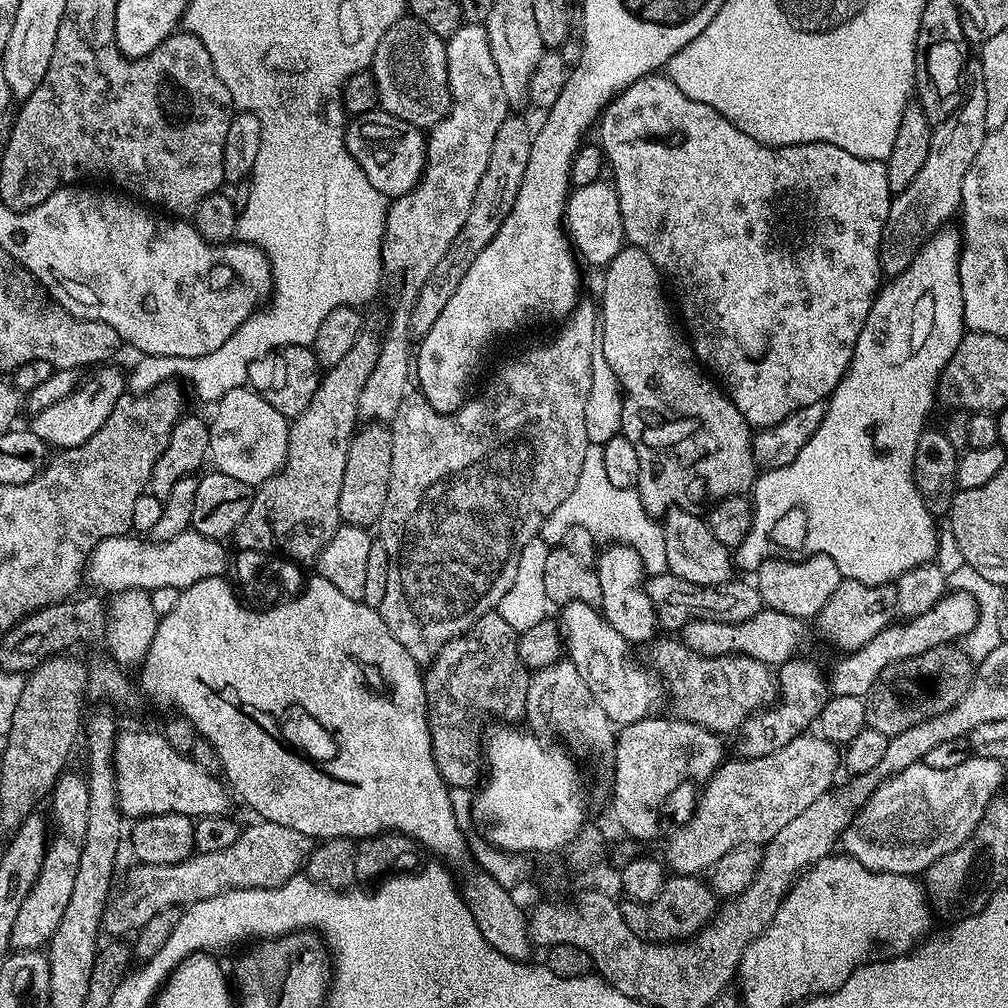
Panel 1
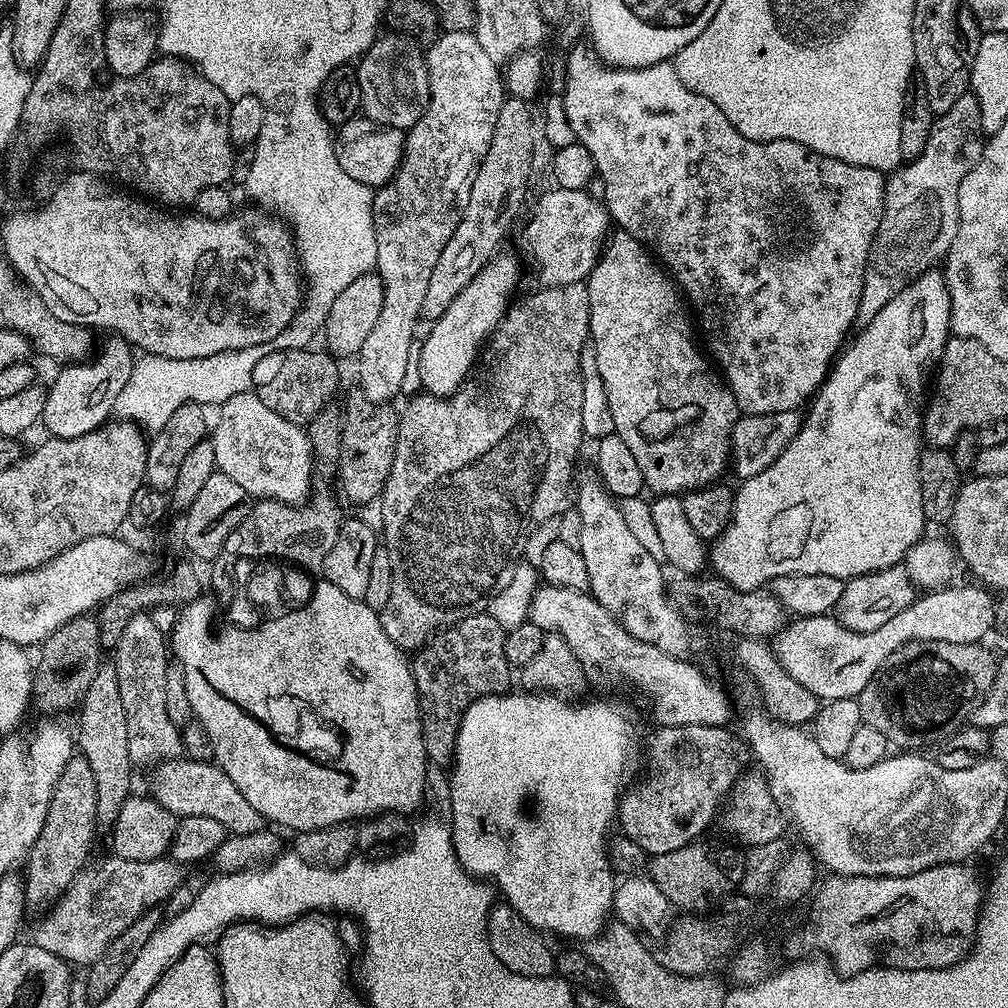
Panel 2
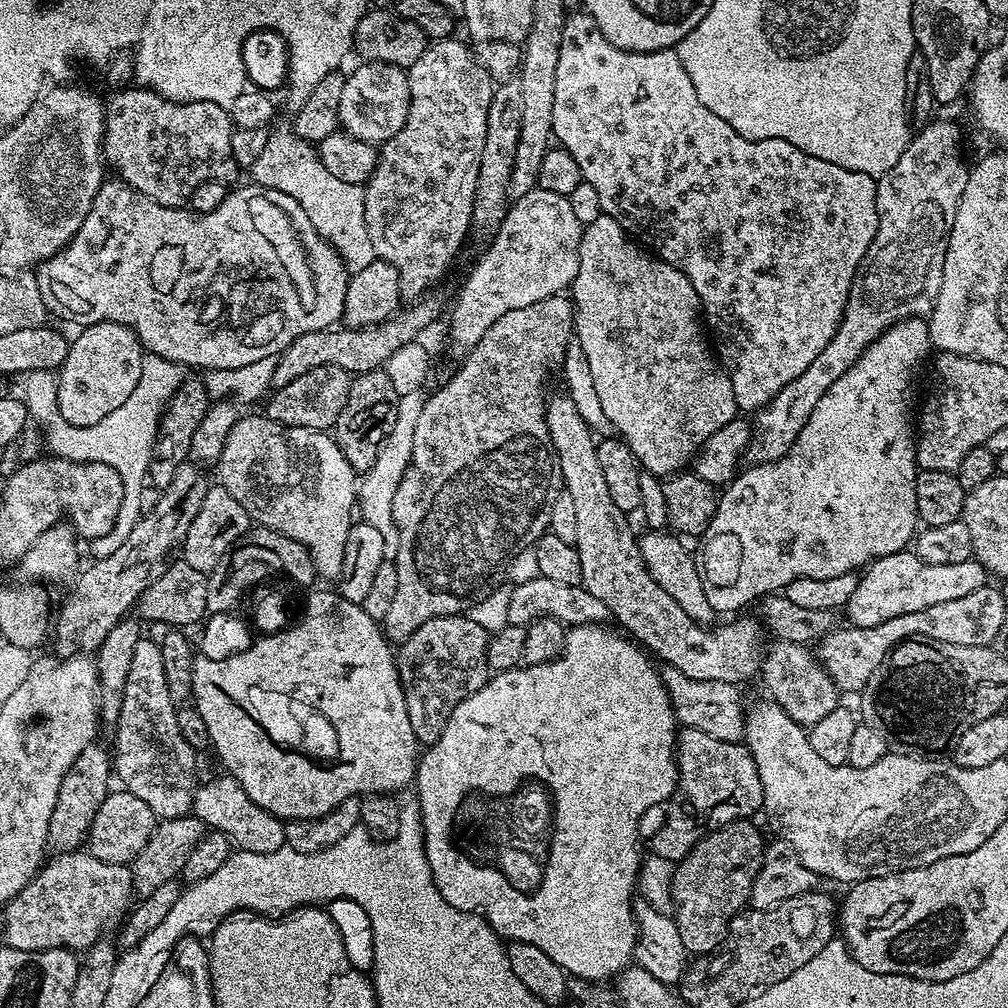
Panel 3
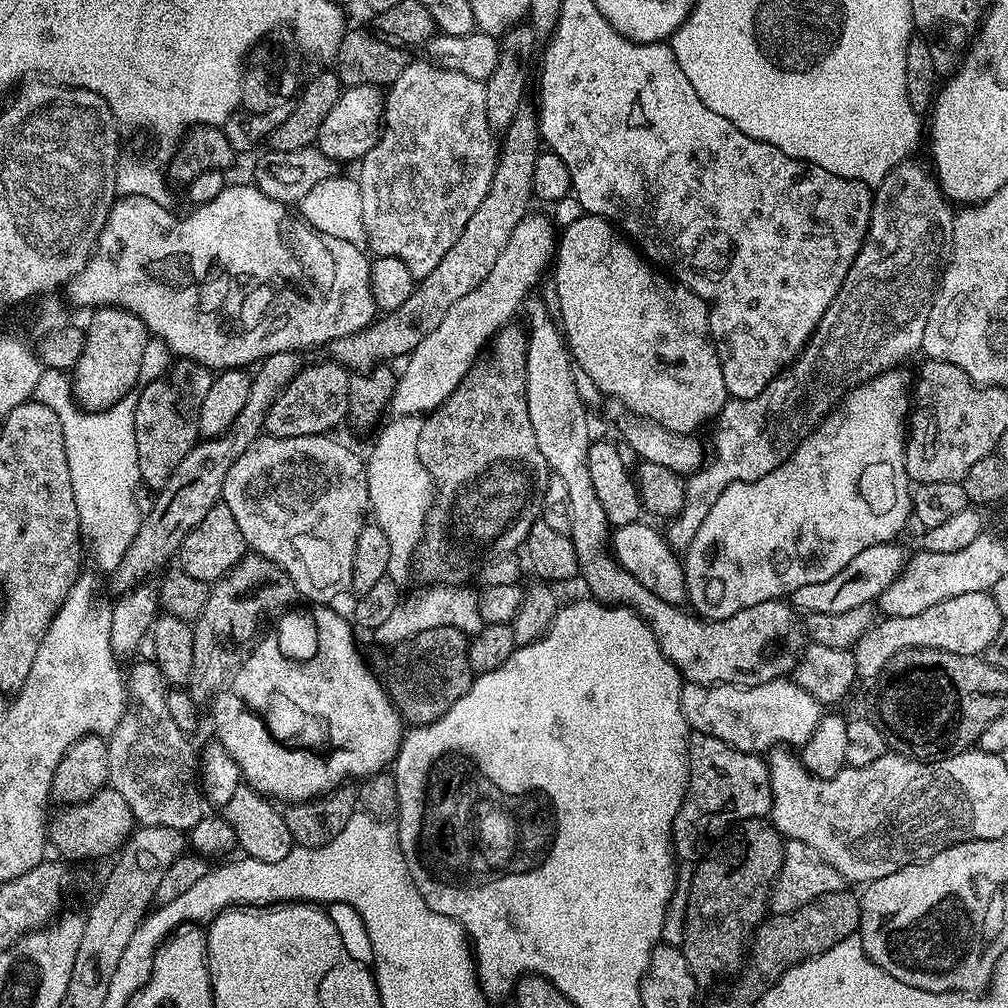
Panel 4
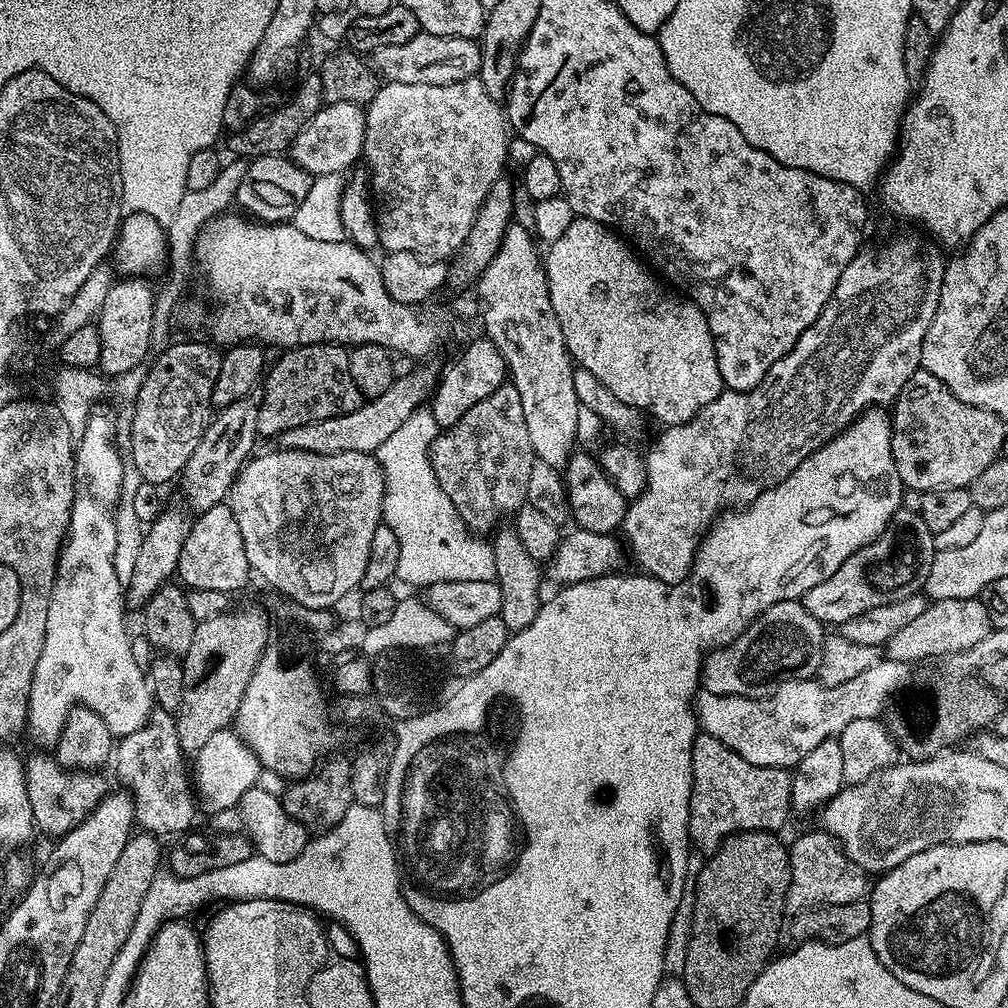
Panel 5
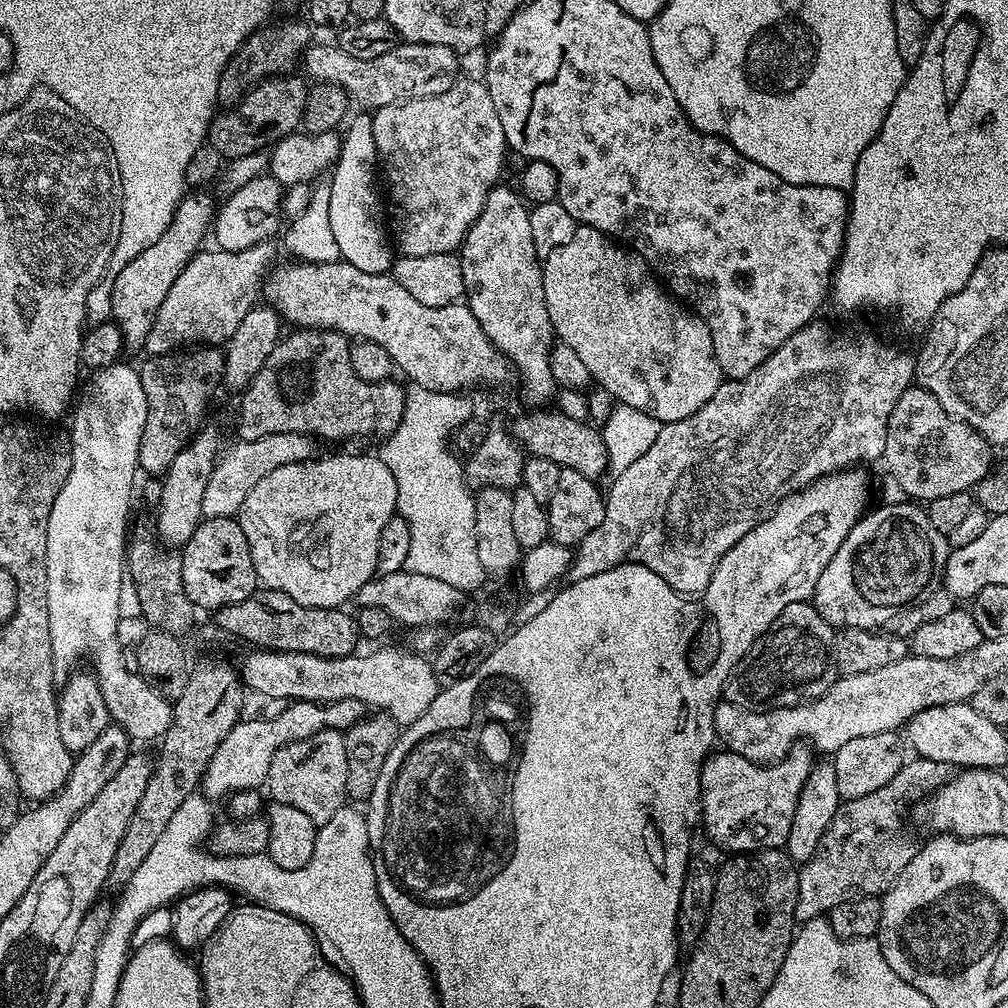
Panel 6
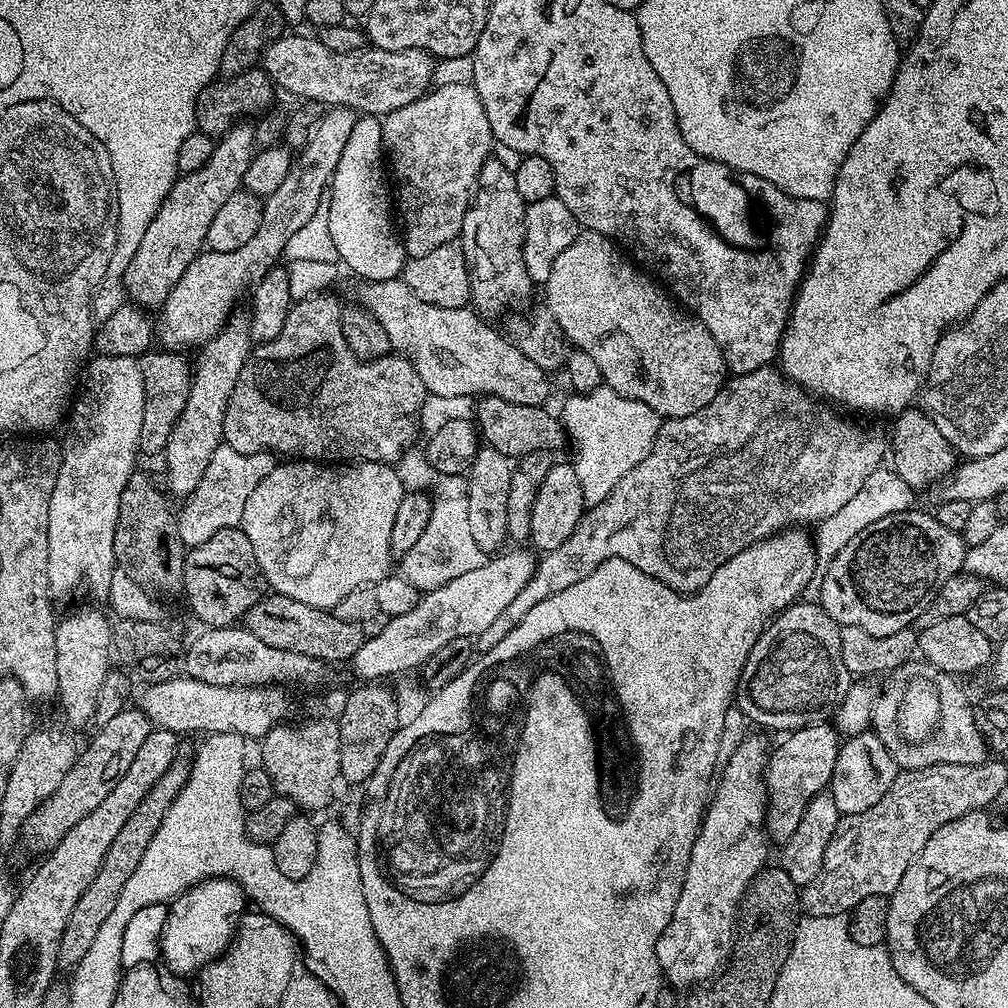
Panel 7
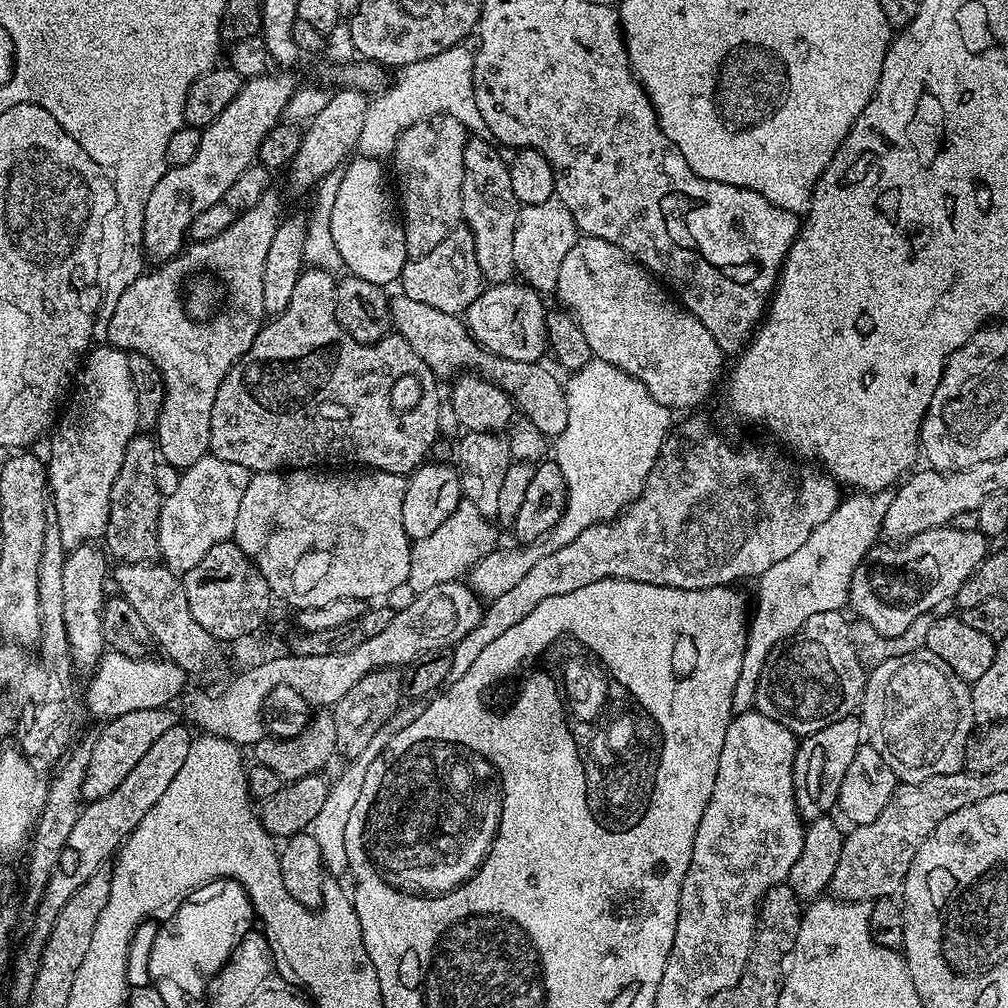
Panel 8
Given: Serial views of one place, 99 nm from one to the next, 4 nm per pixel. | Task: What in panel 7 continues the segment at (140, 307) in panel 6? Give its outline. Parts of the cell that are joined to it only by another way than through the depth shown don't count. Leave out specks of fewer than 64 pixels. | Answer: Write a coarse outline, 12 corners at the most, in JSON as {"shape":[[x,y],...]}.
{"shape":[[253,125],[216,140],[174,182],[131,258],[124,291],[159,309],[241,191]]}

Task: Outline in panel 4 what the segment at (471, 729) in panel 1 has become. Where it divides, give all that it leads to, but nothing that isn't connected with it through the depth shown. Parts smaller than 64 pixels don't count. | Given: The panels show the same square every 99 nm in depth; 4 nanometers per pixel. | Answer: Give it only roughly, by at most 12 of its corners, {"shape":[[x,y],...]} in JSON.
{"shape":[[434,626],[395,645],[386,691],[405,725],[470,690],[469,637]]}

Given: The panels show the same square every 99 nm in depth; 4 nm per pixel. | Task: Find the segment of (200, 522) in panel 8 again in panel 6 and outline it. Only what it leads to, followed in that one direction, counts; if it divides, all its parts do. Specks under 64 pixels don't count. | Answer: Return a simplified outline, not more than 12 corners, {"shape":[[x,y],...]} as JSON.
{"shape":[[306,432],[237,439],[202,494],[205,518],[235,517],[278,470],[313,459]]}

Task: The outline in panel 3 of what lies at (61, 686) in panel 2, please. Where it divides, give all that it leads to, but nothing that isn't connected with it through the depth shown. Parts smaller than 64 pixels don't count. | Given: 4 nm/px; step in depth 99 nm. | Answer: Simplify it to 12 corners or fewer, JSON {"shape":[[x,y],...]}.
{"shape":[[181,464],[54,616],[61,657],[96,653],[183,545],[210,481]]}

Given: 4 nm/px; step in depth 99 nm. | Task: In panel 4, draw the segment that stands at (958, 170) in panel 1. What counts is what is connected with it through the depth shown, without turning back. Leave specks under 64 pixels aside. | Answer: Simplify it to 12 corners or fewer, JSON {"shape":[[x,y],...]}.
{"shape":[[916,158],[800,355],[715,417],[666,539],[921,351],[954,219]]}

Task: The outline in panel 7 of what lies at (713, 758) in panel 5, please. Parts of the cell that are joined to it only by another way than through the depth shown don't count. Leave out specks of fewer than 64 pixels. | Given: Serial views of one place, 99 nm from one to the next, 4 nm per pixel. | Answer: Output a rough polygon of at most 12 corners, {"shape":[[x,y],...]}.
{"shape":[[799,728],[764,770],[766,831],[783,846],[832,783],[842,737]]}

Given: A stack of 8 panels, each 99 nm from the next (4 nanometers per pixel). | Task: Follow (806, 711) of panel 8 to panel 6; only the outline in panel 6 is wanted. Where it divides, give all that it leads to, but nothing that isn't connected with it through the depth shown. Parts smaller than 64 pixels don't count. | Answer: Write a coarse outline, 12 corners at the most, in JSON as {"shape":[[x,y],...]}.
{"shape":[[786,606],[728,677],[751,712],[817,700],[838,679],[834,629]]}

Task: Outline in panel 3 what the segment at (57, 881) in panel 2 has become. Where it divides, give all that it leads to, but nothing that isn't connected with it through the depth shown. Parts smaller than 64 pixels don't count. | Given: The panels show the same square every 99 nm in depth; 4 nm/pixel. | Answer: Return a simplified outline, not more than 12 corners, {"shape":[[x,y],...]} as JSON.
{"shape":[[96,742],[58,786],[48,827],[53,853],[87,841],[114,764]]}

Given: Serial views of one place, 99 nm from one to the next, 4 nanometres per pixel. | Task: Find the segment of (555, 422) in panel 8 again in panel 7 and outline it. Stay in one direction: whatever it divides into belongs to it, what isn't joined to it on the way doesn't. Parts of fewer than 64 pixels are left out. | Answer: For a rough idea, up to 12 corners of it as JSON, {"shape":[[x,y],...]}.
{"shape":[[403,279],[359,303],[425,393],[541,407],[549,373],[471,307]]}

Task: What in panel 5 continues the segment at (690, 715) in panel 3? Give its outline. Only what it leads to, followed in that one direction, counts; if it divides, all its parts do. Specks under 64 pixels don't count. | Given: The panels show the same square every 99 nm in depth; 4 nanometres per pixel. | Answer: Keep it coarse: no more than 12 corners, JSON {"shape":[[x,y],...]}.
{"shape":[[880,658],[827,688],[788,680],[761,700],[700,690],[703,732],[746,762],[792,770],[909,684]]}

